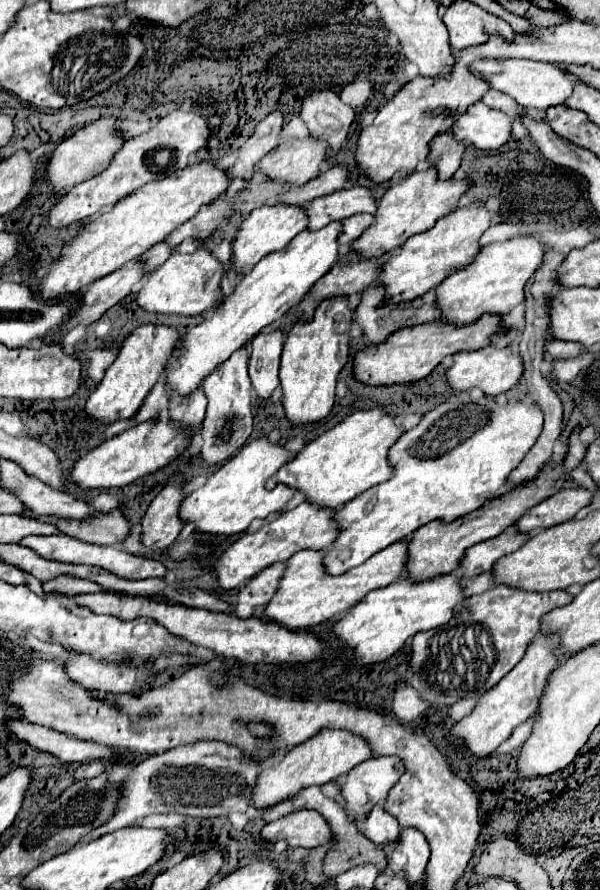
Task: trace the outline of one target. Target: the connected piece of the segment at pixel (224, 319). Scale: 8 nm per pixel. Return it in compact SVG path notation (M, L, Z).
M332 221L318 231L306 229L304 233L298 233L284 249L264 257L260 265L254 265L254 269L242 277L234 293L226 297L220 309L216 309L210 319L206 317L204 323L192 327L184 335L180 343L184 349L180 367L166 369L166 381L172 385L172 389L180 395L192 393L216 365L226 361L230 353L258 335L264 327L276 323L288 309L300 305L300 301L310 293L312 285L338 261L340 229L342 221Z

